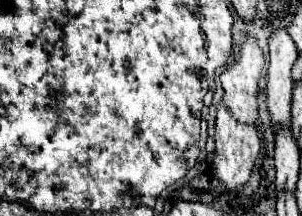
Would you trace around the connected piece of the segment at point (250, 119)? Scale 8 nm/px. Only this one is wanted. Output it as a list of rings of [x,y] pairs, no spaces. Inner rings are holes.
[[[246,39],[238,59],[220,75],[224,89],[224,105],[244,125],[260,125],[258,117],[258,79],[264,69],[264,55],[256,39]]]

